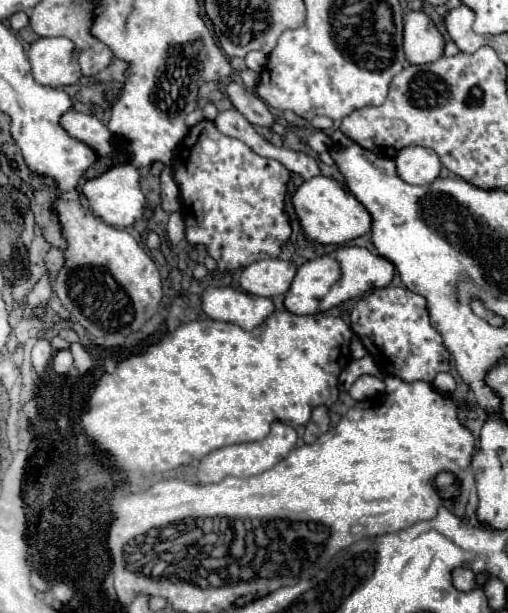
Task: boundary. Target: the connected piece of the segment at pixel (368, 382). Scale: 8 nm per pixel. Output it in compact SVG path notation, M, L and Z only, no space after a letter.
M361 375L353 387L349 389L349 395L355 399L355 401L363 401L363 399L371 399L371 397L377 397L379 393L383 393L385 389L385 383L373 375Z

